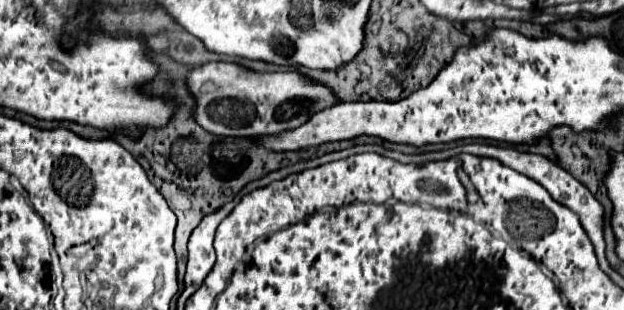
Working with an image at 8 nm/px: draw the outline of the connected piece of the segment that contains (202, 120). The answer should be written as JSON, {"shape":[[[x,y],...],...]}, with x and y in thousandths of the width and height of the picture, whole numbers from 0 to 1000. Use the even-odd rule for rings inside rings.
{"shape":[[[332,200],[300,245],[303,290],[316,316],[313,381],[338,432],[351,439],[431,439],[473,419],[505,361],[530,348],[546,323],[527,277],[470,232],[409,232],[373,200]]]}

